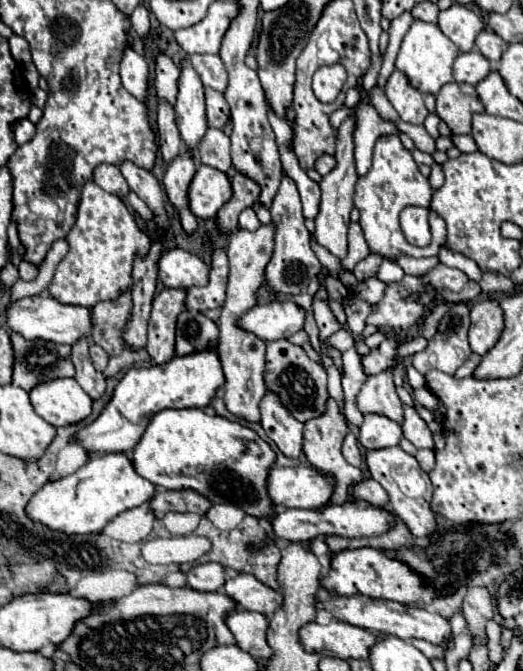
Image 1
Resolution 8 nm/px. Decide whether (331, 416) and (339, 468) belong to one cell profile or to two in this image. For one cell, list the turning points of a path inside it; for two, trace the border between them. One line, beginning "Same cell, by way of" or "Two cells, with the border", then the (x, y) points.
Same cell, by way of (329, 465)

